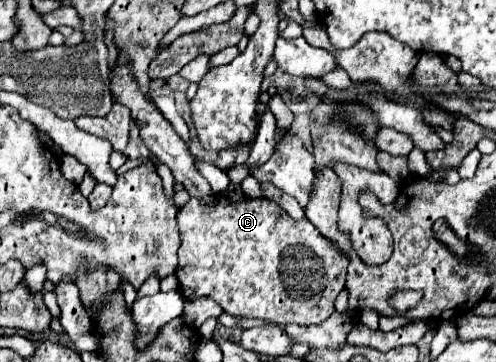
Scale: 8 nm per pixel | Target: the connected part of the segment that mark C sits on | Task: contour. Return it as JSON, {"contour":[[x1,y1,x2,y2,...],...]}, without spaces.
{"contour":[[191,198,179,210,177,224,181,232,181,248,175,278,185,300,207,296,231,316,261,318,279,326,321,324,333,314,333,302,345,286,349,260,327,238,321,238,307,218,291,220,279,204,267,198,245,198,241,202,217,198,215,206,201,206]]}

